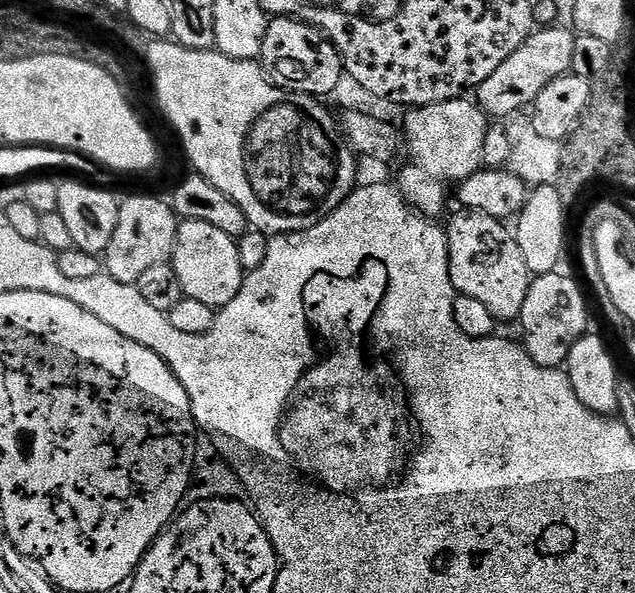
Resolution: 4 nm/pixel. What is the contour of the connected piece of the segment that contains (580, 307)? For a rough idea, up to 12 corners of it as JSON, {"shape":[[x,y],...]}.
{"shape":[[534,276],[520,325],[540,369],[561,369],[590,328],[580,287]]}

